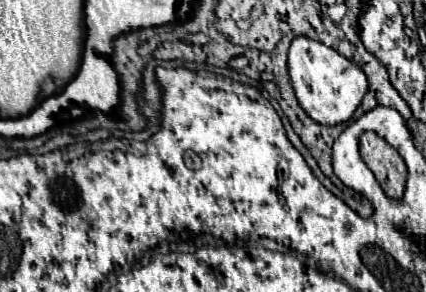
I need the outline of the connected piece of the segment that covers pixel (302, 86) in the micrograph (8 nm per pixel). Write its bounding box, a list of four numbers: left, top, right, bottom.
[289,37,369,125]

